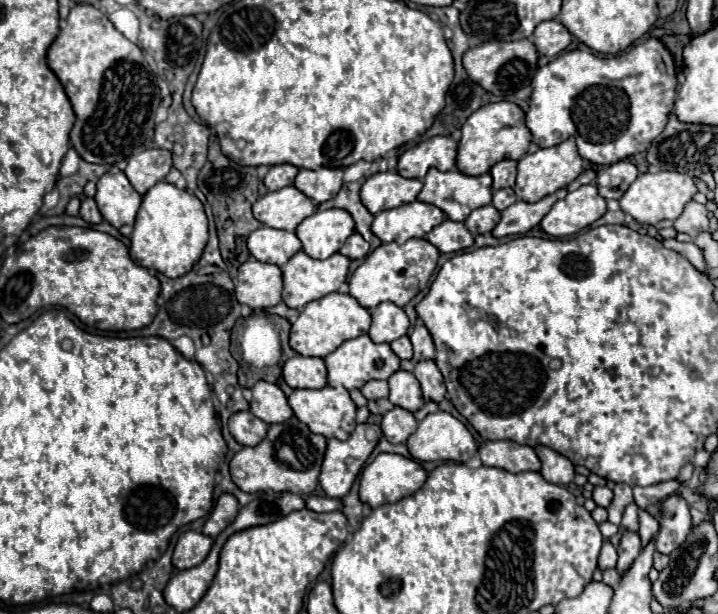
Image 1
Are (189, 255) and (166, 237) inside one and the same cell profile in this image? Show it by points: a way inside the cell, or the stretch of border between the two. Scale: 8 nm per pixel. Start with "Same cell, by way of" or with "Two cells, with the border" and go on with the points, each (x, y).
Same cell, by way of (175, 251)

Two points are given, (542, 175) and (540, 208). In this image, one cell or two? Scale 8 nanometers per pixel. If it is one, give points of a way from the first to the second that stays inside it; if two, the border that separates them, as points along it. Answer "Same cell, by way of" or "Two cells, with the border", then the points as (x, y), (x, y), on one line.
Two cells, with the border (519, 200), (526, 203), (536, 203), (536, 201), (540, 201), (540, 199), (566, 188)

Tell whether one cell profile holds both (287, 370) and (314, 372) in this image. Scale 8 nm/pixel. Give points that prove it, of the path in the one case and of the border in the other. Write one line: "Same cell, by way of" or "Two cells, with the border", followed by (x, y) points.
Same cell, by way of (298, 363)

